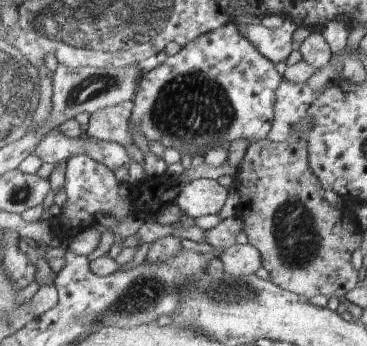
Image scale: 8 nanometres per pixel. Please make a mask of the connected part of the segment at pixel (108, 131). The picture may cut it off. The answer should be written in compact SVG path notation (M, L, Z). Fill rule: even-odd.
M126 102L91 113L84 135L108 143L119 143L122 147L133 145L129 129L134 113L134 103Z

